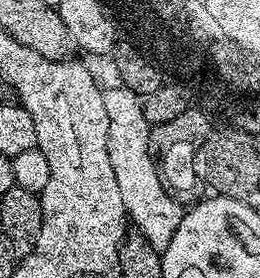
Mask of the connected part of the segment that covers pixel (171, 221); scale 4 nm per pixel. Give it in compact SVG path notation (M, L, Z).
M125 86L106 88L102 93L104 110L108 110L108 158L112 158L112 170L116 170L116 182L120 186L120 198L124 198L129 223L160 254L165 252L176 226L180 226L183 205L164 190L158 177L158 165L150 155L151 124L144 118L143 101Z

